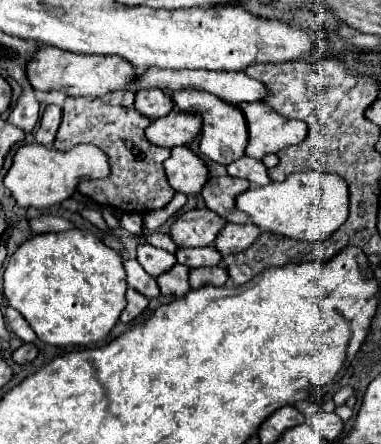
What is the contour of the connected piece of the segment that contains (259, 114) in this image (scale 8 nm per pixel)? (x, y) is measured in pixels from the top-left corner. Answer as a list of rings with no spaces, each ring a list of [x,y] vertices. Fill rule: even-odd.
[[[265,102],[237,104],[237,108],[243,112],[247,122],[249,140],[245,154],[251,158],[261,160],[265,154],[299,144],[307,136],[307,124],[303,120],[283,118]]]

